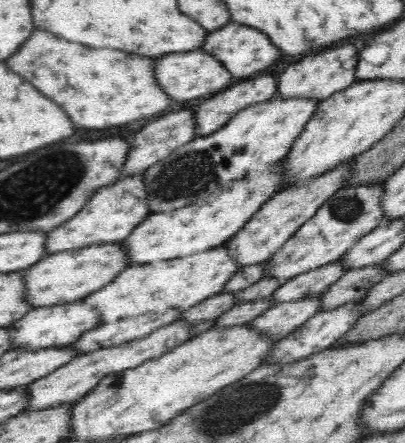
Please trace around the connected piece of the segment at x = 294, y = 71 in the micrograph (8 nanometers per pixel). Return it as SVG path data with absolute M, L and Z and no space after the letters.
M355 43L335 45L317 55L307 55L301 61L292 63L279 75L277 91L283 98L315 98L317 101L331 97L333 93L349 87L355 81L358 55Z

